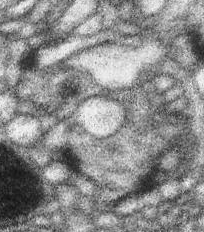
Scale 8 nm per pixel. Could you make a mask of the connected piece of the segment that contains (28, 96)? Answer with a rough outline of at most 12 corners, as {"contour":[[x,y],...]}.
{"contour":[[22,61],[18,101],[64,121],[107,94],[85,72]]}

